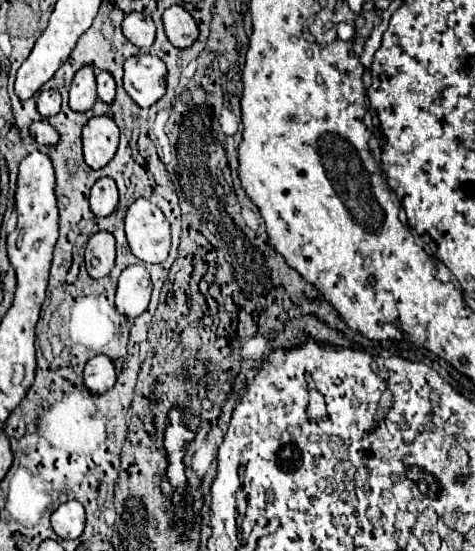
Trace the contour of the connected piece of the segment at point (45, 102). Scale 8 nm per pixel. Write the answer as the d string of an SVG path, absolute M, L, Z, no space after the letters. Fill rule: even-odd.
M41 91L37 97L37 111L41 117L51 117L61 111L61 95L57 91Z

